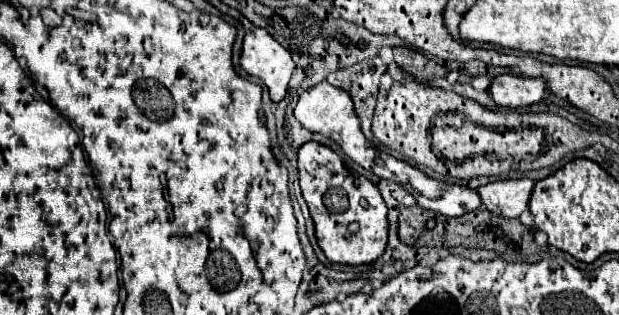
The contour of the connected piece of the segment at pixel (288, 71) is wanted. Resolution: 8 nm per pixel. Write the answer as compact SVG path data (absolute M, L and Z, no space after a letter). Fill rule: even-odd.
M241 21L245 27L245 41L241 53L241 67L249 73L259 77L271 93L271 99L279 103L285 93L289 79L295 71L295 63L291 53L279 45L265 29L255 27L251 21Z

